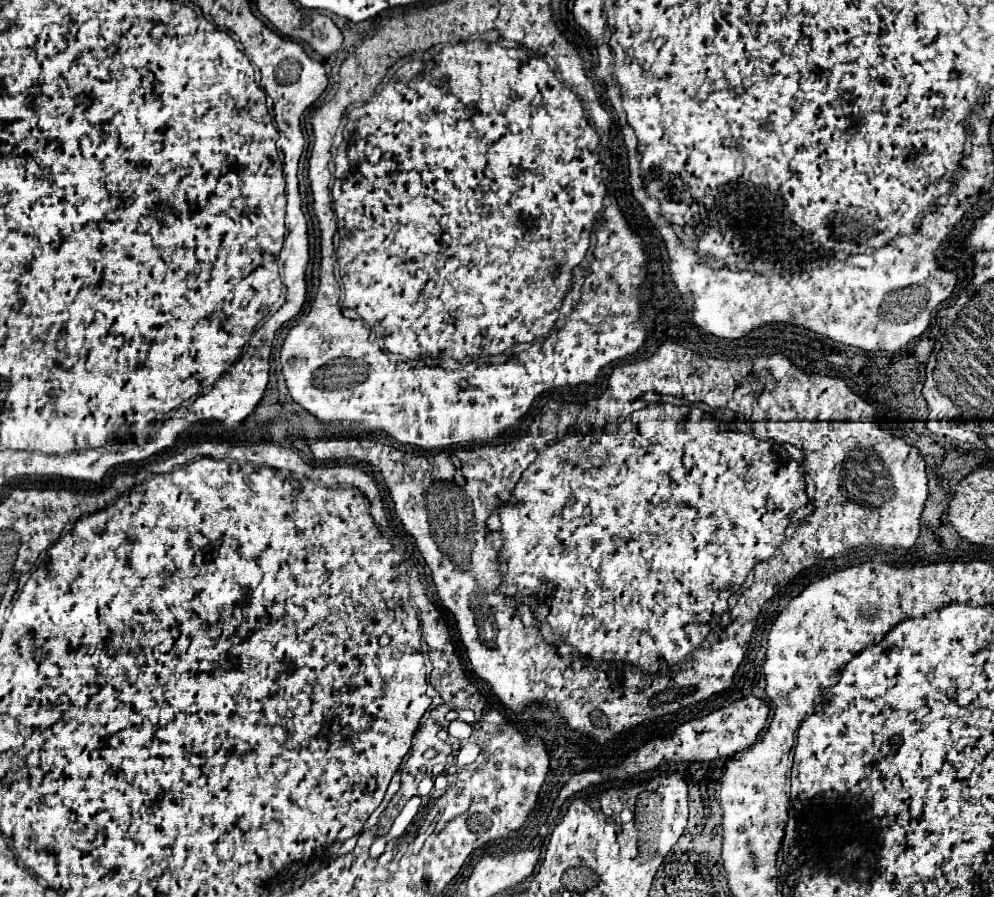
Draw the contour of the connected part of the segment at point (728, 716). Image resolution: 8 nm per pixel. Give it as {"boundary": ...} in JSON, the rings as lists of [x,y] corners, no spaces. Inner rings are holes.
{"boundary":[[[745,696],[717,712],[711,712],[699,720],[681,724],[673,736],[663,746],[663,760],[675,762],[711,762],[721,756],[731,756],[749,748],[757,742],[759,732],[763,730],[769,716],[769,706],[755,696]]]}

